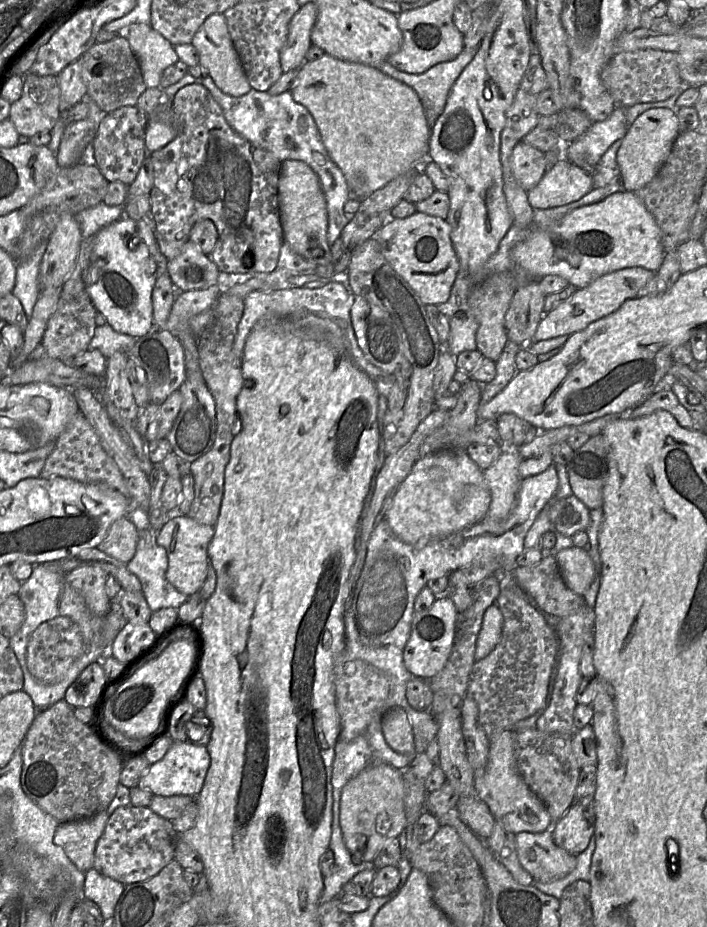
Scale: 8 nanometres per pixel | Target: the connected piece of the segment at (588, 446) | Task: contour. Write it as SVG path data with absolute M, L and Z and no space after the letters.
M601 434L590 437L566 465L575 495L590 510L601 509L608 476L608 442Z

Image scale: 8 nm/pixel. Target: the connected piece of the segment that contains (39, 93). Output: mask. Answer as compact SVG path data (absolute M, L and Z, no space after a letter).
M27 73L23 79L21 97L11 103L9 113L9 120L19 135L31 137L41 131L50 131L60 116L60 87L57 76L40 76Z

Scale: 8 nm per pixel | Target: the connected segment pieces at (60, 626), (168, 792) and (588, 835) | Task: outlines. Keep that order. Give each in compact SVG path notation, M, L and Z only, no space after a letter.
M60 616L43 622L30 635L27 644L26 664L29 672L43 684L60 681L70 665L82 652L83 637L78 625L68 617Z
M189 741L172 742L164 757L149 766L140 778L138 787L149 791L153 796L196 797L202 790L209 766L210 756L205 746Z
M592 797L575 801L566 814L553 823L551 832L557 846L577 856L589 845L595 831Z

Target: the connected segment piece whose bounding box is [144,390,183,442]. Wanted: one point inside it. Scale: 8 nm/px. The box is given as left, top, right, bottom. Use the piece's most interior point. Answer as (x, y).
(159, 426)

